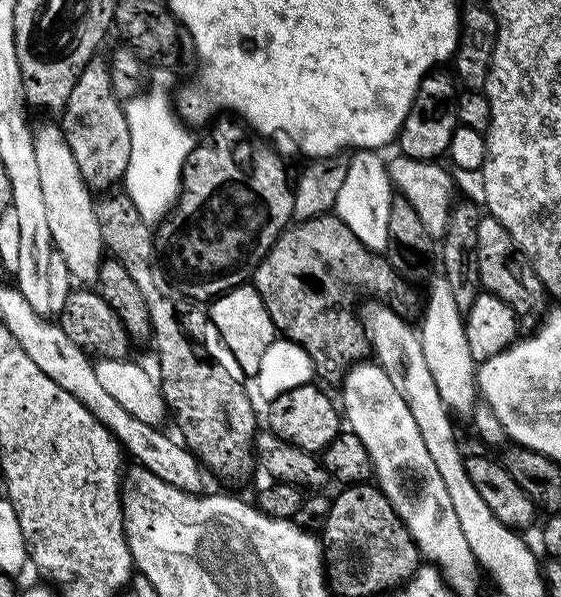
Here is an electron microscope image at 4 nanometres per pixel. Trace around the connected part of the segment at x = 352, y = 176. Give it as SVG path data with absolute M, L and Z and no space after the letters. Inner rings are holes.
M357 149L352 154L347 177L343 180L343 186L339 188L335 213L366 249L381 253L386 250L389 243L388 221L395 200L395 188L389 181L386 160L384 158L381 160L376 150Z

